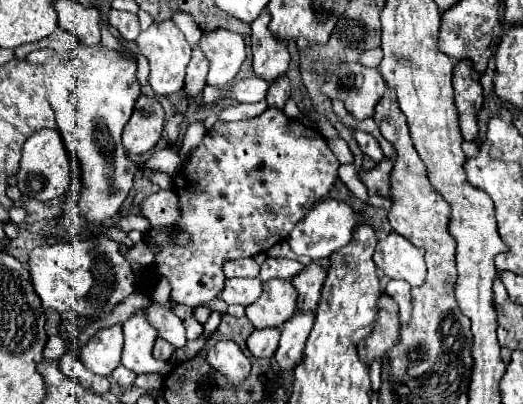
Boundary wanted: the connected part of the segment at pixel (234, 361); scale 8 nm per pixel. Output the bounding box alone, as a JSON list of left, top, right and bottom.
[207,344,251,384]

